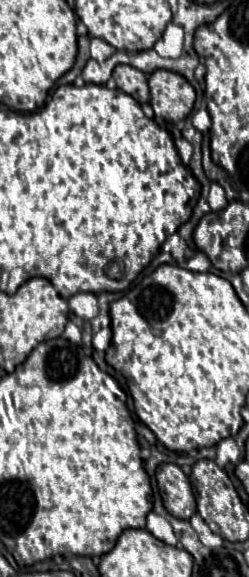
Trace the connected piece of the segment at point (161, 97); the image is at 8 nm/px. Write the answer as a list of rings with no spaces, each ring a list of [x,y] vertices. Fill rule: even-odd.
[[[155,70],[149,76],[149,88],[151,106],[157,118],[179,122],[191,114],[195,104],[195,90],[181,74],[171,70]]]

